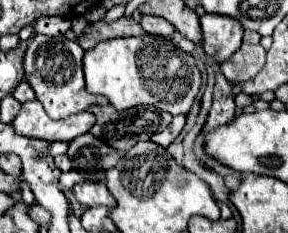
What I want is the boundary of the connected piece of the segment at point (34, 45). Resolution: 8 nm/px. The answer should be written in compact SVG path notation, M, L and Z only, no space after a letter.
M35 35L29 41L23 69L25 69L25 79L33 87L37 99L45 107L47 115L51 119L63 119L81 111L87 111L91 105L105 105L109 99L91 95L85 89L85 79L83 79L83 65L81 65L83 49L77 41L69 41L65 37L53 39L47 35Z

